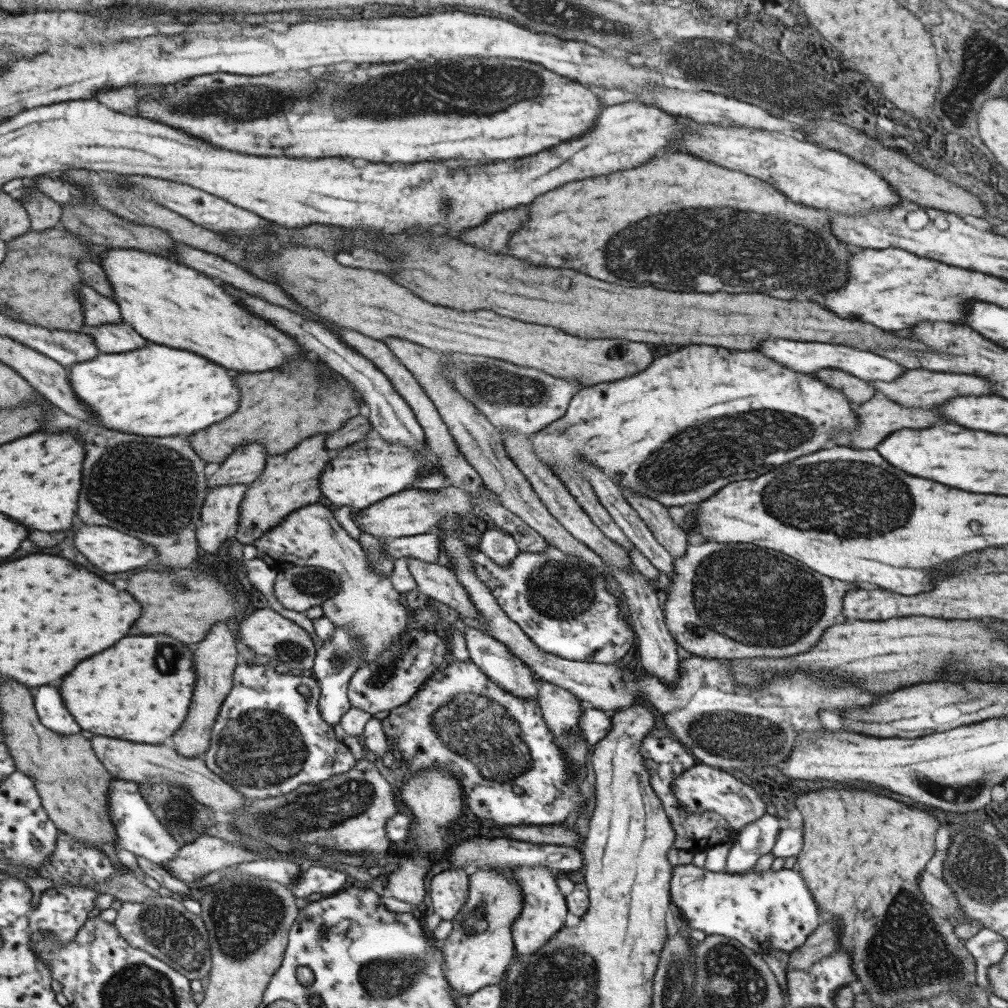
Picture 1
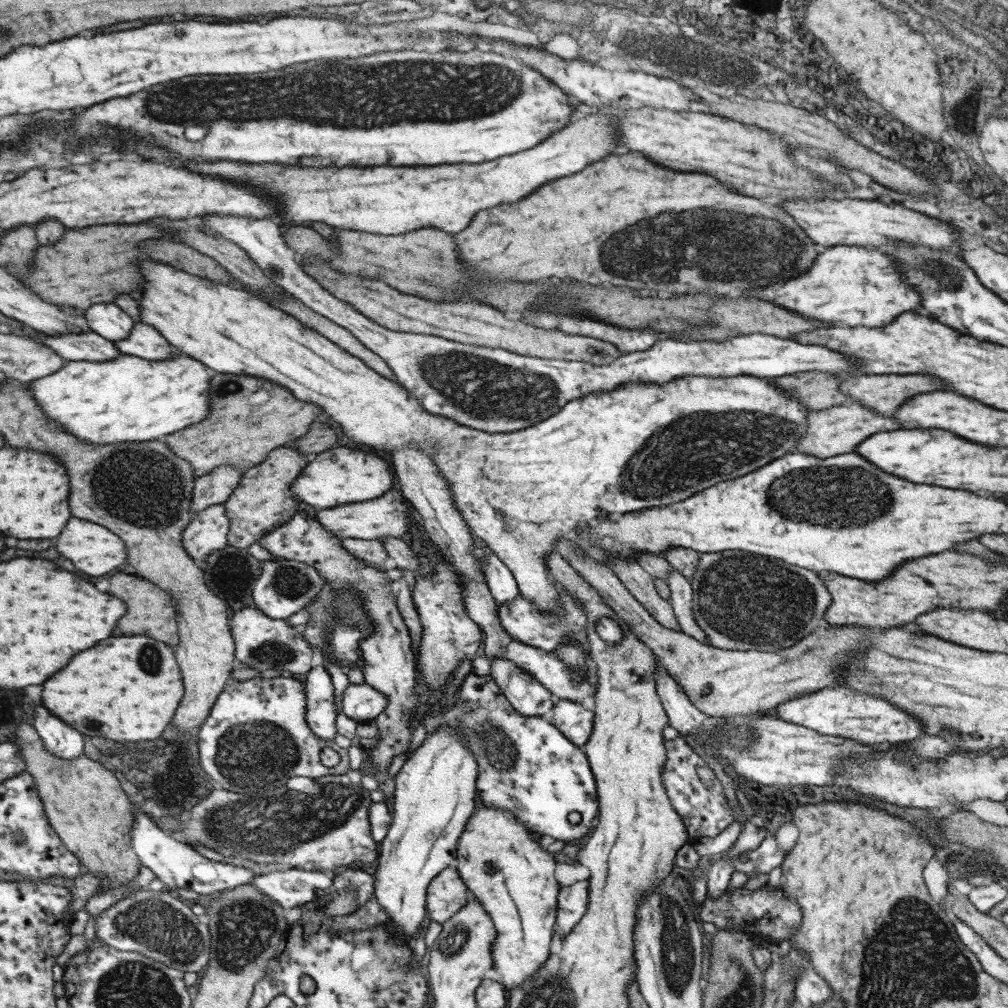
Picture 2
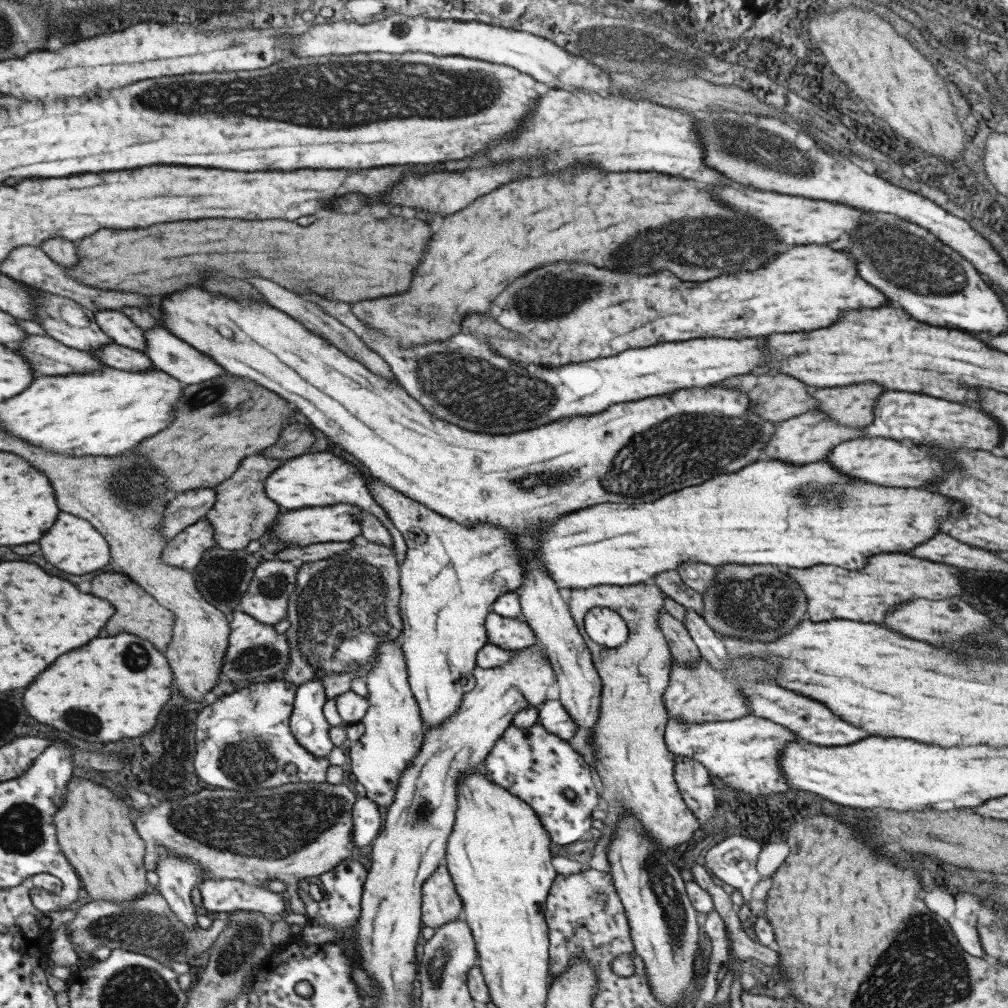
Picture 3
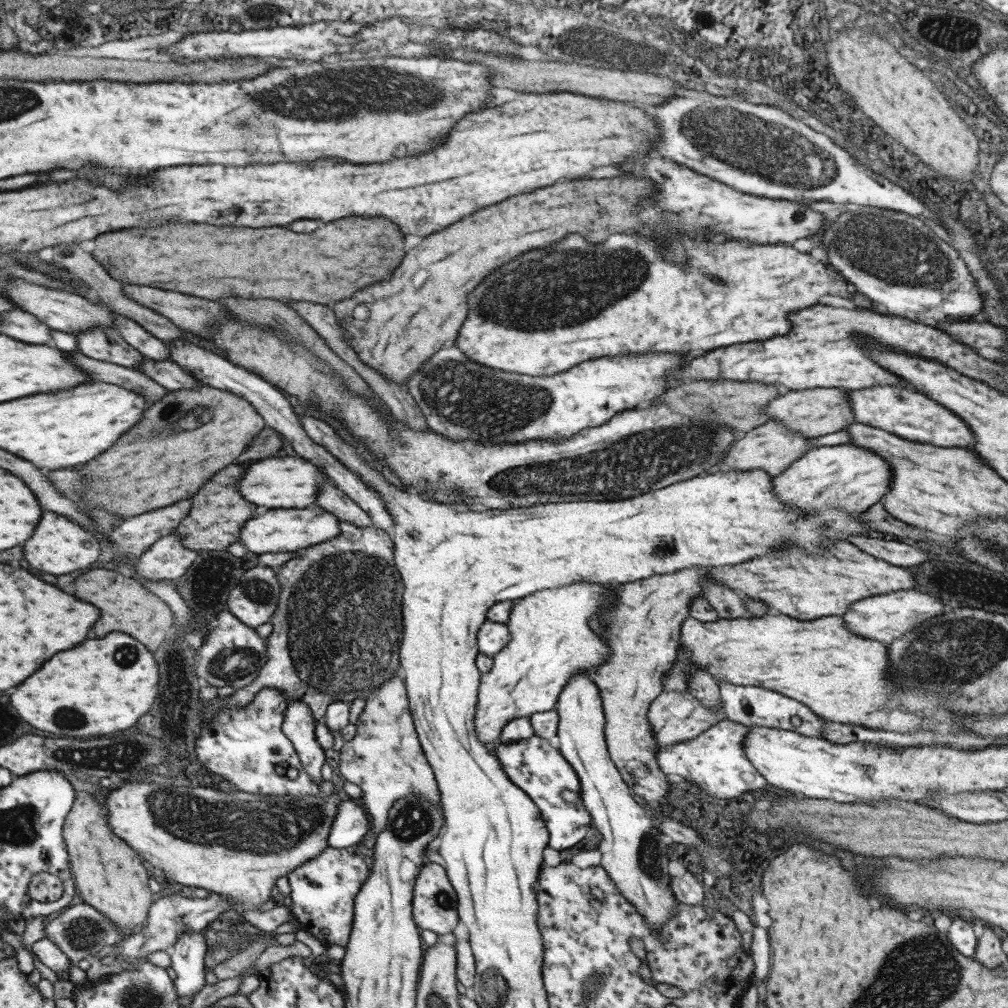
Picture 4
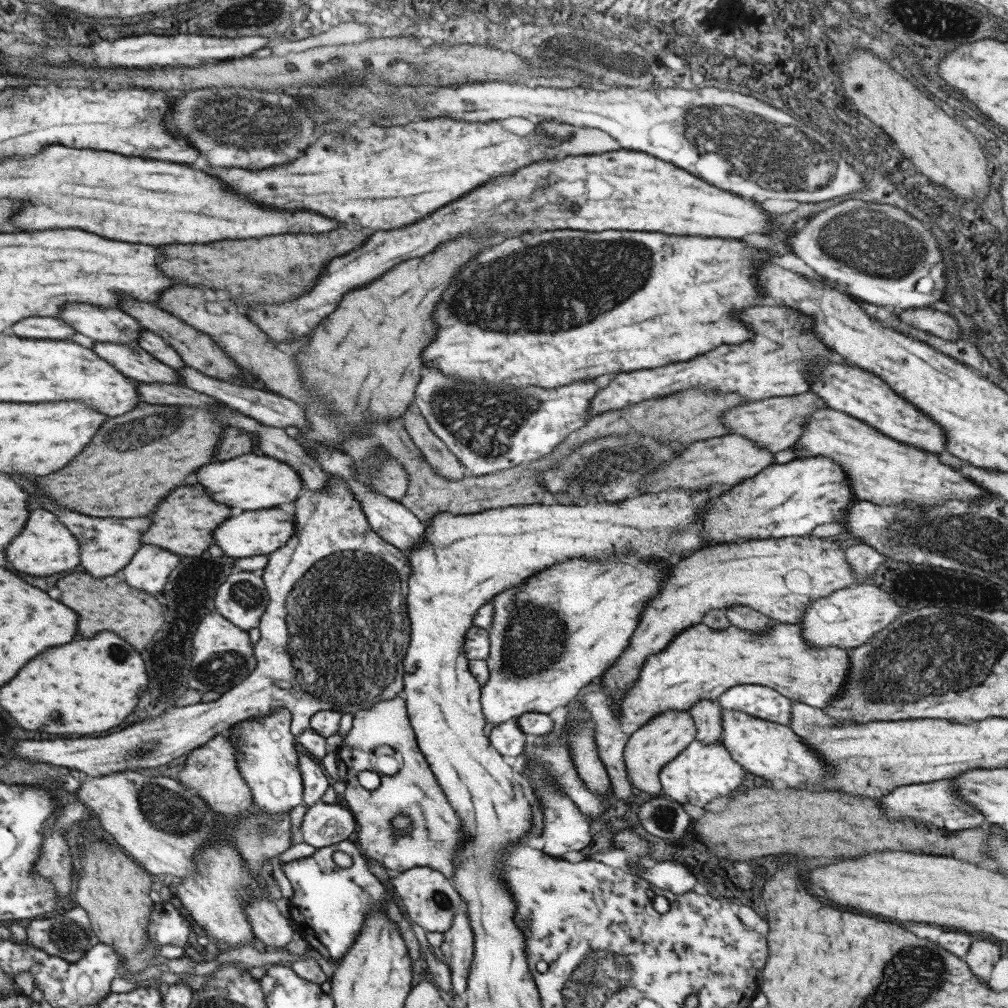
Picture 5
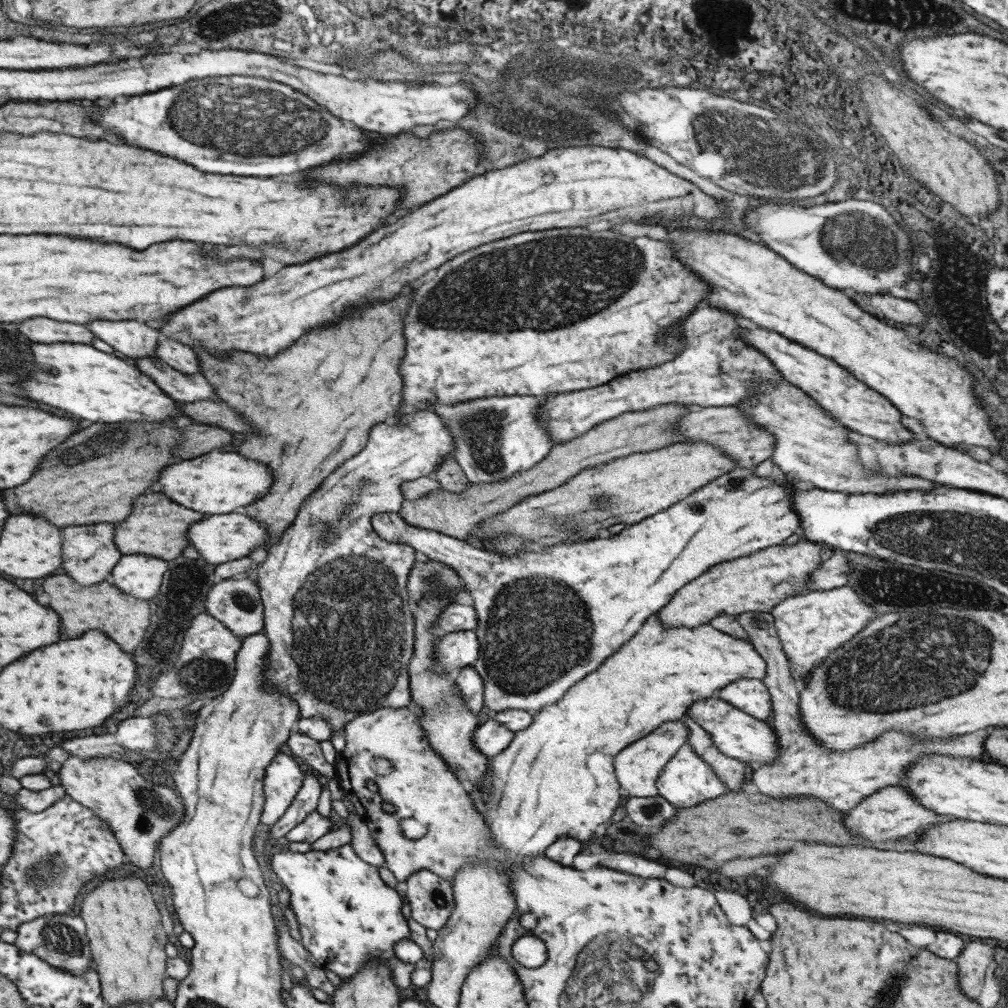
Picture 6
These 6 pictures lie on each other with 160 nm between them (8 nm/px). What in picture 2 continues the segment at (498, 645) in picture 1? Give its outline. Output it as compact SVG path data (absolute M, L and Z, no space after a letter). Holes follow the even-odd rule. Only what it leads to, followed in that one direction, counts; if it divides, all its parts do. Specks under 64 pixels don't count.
M489 659L489 675L521 716L542 716L552 709L553 695L510 660Z

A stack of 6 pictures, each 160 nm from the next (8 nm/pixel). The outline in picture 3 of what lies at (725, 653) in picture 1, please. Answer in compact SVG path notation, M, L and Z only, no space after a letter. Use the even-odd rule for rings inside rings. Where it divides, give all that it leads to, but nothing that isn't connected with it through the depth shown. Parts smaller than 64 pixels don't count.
M727 564L714 569L712 583L702 595L702 620L710 630L717 635L735 636L744 640L773 640L776 636L789 633L797 622L806 616L806 596L801 592L800 586L792 581L785 568L775 565L747 566L747 564Z

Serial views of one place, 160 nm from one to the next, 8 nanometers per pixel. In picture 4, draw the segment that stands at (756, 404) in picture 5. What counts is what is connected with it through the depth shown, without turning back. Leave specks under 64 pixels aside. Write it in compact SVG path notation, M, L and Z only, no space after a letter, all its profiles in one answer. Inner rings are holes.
M812 388L800 391L785 391L767 403L764 415L768 420L779 421L789 430L815 438L844 430L854 422L852 408L848 403L848 390L844 388Z

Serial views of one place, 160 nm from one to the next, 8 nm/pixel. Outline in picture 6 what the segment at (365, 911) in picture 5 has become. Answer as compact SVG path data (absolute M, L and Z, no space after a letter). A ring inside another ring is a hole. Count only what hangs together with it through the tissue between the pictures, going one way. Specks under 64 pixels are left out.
M350 843L339 848L329 848L326 851L273 853L269 856L270 870L275 873L275 878L289 891L289 907L295 917L301 945L314 958L319 968L335 973L339 979L351 980L362 964L369 959L377 959L387 965L391 972L391 980L397 986L397 990L404 990L410 985L411 973L418 963L405 963L399 960L393 952L393 946L403 938L410 938L410 930L400 913L400 891L392 889L381 880L377 869L372 865L361 861Z

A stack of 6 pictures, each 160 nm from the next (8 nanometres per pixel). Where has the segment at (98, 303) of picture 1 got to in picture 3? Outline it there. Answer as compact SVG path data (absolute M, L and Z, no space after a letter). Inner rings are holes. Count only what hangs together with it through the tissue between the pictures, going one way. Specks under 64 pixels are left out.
M120 310L94 312L94 319L99 330L116 345L144 352L146 340L143 338L143 329L135 326Z

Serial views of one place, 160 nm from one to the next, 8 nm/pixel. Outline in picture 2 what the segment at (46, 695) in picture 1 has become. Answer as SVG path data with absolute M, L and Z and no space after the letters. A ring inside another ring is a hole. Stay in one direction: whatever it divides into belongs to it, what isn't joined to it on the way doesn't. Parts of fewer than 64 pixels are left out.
M37 702L33 710L35 710L33 712L35 730L39 732L39 736L43 736L42 741L47 752L67 760L82 753L83 742L77 730L69 728L63 720L49 714L49 710L41 706L41 702Z

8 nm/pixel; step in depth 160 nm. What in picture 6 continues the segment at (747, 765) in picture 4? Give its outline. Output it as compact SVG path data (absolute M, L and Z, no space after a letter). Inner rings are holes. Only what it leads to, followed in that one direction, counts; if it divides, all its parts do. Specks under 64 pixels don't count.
M685 742L668 760L656 780L657 795L662 796L676 808L689 808L705 800L717 798L729 790L714 772L711 766L703 764L703 760L693 752L689 743Z

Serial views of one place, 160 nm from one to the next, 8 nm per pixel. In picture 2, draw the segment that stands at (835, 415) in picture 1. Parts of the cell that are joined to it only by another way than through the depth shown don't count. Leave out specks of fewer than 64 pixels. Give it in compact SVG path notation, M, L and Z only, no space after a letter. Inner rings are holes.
M149 259L147 261L140 261L138 265L140 276L142 276L142 289L139 292L138 309L139 321L142 324L147 324L157 332L165 340L175 348L179 353L187 355L188 357L201 360L205 366L211 368L212 373L223 373L232 375L247 375L257 377L260 379L267 379L272 383L286 388L288 392L294 396L295 399L308 402L309 404L316 404L317 407L322 408L322 419L327 419L332 427L337 427L341 432L353 440L357 445L357 449L363 451L371 451L376 455L382 457L383 454L388 454L389 457L393 451L398 451L407 443L417 443L428 455L432 458L435 466L439 469L440 475L448 482L447 488L451 492L451 500L455 510L459 512L459 518L463 520L465 528L469 530L474 538L483 540L488 546L489 550L493 552L495 558L499 558L503 564L511 571L514 576L518 592L521 593L526 601L535 607L538 611L547 611L548 614L560 613L558 606L558 594L554 587L553 579L547 572L547 554L551 552L557 553L556 542L558 538L571 539L574 537L574 528L579 523L594 524L598 518L599 511L605 511L610 516L621 516L625 512L633 512L633 510L641 511L649 509L651 506L663 506L663 504L675 504L679 500L689 498L691 494L713 486L715 482L721 480L733 480L739 478L748 472L753 472L755 469L783 456L784 454L794 451L794 444L803 436L804 427L806 424L806 416L808 408L795 397L790 397L783 389L772 385L768 379L757 378L751 375L737 375L728 377L715 378L712 376L695 376L687 375L677 379L668 380L666 383L625 383L622 387L611 389L610 391L599 391L589 395L582 396L581 399L573 399L564 404L559 412L552 414L549 418L513 432L485 432L475 430L460 424L457 424L452 419L439 415L432 415L423 410L418 402L418 399L413 397L409 392L397 383L397 381L389 380L386 377L379 376L379 373L371 370L362 360L351 356L324 336L311 330L305 325L301 325L299 321L289 316L287 312L277 309L267 303L263 298L255 296L247 290L237 289L227 284L222 284L217 281L210 281L198 276L193 276L169 266L159 261ZM723 404L727 404L727 408L723 410ZM723 424L723 426L719 426ZM733 448L735 448L735 456L733 456ZM677 462L685 462L685 472L679 468ZM661 492L661 494L659 494Z

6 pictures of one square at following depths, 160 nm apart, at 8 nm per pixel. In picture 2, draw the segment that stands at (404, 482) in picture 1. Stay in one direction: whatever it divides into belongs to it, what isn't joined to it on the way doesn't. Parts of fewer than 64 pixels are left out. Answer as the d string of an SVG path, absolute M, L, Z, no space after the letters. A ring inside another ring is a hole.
M335 446L311 455L308 463L303 470L297 475L297 478L290 484L289 490L293 494L295 500L299 500L302 508L307 510L334 508L343 504L352 504L373 500L390 490L393 484L394 470L389 468L389 464L383 457L372 453L371 451L363 451L361 449L351 449L345 446Z

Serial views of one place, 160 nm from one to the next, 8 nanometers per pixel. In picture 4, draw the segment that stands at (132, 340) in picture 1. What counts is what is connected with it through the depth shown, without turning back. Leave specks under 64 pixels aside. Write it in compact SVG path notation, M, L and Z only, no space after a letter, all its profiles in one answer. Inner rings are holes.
M173 341L165 345L168 347L168 360L174 362L181 370L192 374L200 384L216 388L217 390L224 390L248 400L257 411L257 414L264 420L265 427L272 428L281 435L288 451L312 462L321 472L324 472L330 478L335 488L343 492L347 498L355 502L365 512L367 518L371 520L373 527L390 534L393 528L393 519L391 519L391 514L387 513L387 509L385 509L383 501L379 499L379 495L354 472L347 470L330 452L327 452L319 444L315 444L306 435L306 432L298 421L297 408L288 399L286 394L272 387L262 378L231 364L226 358L211 353L211 351L202 347L193 345L187 341Z

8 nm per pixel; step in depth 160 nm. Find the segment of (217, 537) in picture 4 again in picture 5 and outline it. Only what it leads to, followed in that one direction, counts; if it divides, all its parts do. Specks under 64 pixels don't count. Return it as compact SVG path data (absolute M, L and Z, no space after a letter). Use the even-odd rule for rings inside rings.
M181 486L167 494L167 498L155 507L155 512L147 516L151 520L149 528L141 534L143 545L153 545L168 550L179 558L199 556L212 543L215 528L230 517L234 512L223 504L215 504L209 496L203 496L203 488L199 486Z

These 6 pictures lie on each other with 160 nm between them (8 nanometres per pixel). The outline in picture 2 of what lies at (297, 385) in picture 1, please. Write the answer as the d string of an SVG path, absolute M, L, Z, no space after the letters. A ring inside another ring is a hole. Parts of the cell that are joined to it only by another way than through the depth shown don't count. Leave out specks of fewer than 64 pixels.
M213 373L208 387L209 408L211 408L209 416L199 424L191 424L187 428L183 428L175 434L168 434L161 439L175 456L186 460L191 465L195 478L213 471L214 467L233 464L233 467L248 469L255 466L267 458L268 452L283 446L283 444L290 444L293 440L303 436L308 431L309 425L322 419L323 416L322 408L317 407L316 404L295 399L286 388L267 379L247 375ZM259 389L267 391L267 400L262 404L249 404L249 396Z

